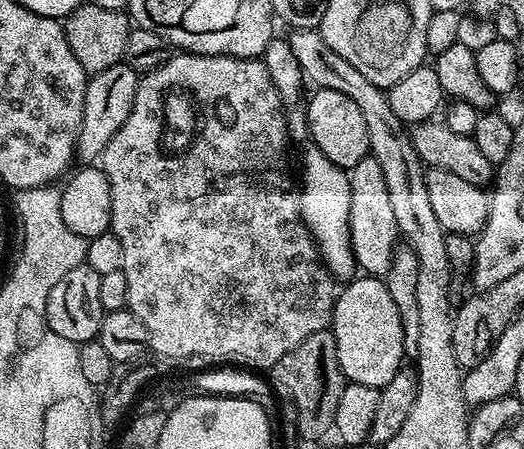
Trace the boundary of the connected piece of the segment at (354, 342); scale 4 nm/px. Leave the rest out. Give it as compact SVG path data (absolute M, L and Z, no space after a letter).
M358 276L347 281L346 286L337 291L334 300L334 316L332 319L332 333L336 340L336 356L340 360L340 368L347 383L368 384L369 386L384 387L392 376L403 369L402 354L402 325L400 312L396 312L396 304L388 292L385 281L378 276Z

